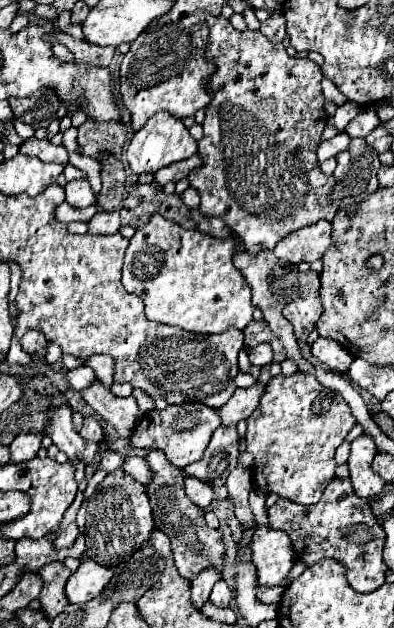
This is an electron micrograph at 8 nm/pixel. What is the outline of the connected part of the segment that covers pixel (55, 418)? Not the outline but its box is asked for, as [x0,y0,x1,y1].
[46,404,84,458]

